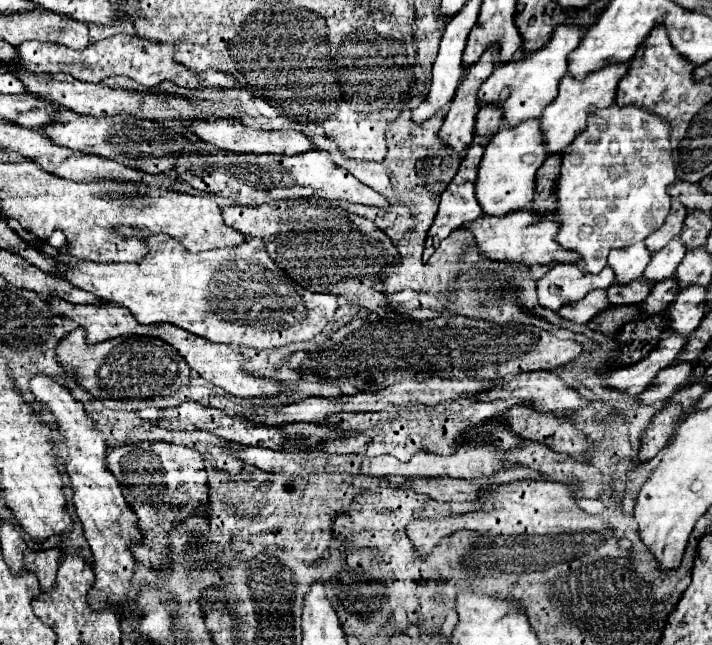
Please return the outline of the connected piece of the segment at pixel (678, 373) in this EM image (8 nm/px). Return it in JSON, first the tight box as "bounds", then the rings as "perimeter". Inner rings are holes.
{"bounds":[640,362,694,404],"perimeter":[[[678,362],[672,364],[670,368],[660,370],[656,380],[652,380],[652,384],[640,394],[640,402],[644,404],[654,404],[658,400],[664,402],[690,380],[692,370],[694,370],[692,362]]]}

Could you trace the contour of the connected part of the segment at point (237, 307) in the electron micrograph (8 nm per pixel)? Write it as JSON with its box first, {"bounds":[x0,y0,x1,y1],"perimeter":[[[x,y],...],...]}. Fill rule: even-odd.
{"bounds":[58,234,338,350],"perimeter":[[[168,234],[146,236],[146,242],[148,242],[150,252],[144,260],[136,264],[116,264],[116,262],[98,264],[98,262],[88,262],[88,260],[78,260],[66,254],[66,246],[60,248],[58,260],[70,264],[70,270],[64,276],[74,286],[92,292],[106,302],[126,306],[140,324],[170,322],[210,342],[224,342],[224,344],[232,344],[240,348],[264,350],[264,348],[286,346],[290,342],[312,340],[316,334],[322,332],[322,328],[334,318],[338,310],[338,296],[310,292],[308,288],[288,278],[276,266],[276,262],[268,256],[266,244],[260,238],[250,238],[236,248],[208,250],[200,254],[188,252],[176,238]]]}

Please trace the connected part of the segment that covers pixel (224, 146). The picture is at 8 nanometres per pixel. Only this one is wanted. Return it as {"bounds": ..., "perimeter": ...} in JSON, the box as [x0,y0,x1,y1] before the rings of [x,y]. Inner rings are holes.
{"bounds":[190,120,314,156],"perimeter":[[[196,120],[190,126],[190,132],[194,132],[198,138],[214,144],[220,150],[230,150],[230,152],[252,152],[252,154],[284,154],[284,156],[296,156],[300,152],[308,152],[314,148],[314,142],[296,130],[282,130],[282,132],[264,132],[264,130],[252,130],[244,128],[242,122],[238,120]]]}

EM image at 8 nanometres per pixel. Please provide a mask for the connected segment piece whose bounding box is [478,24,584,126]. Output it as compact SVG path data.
M556 26L552 38L540 50L522 52L520 58L510 62L496 62L494 72L478 90L478 98L482 102L494 102L502 106L506 120L504 126L516 126L528 118L540 118L544 108L558 96L558 84L562 76L568 72L568 54L578 48L582 36L584 30L580 26Z

